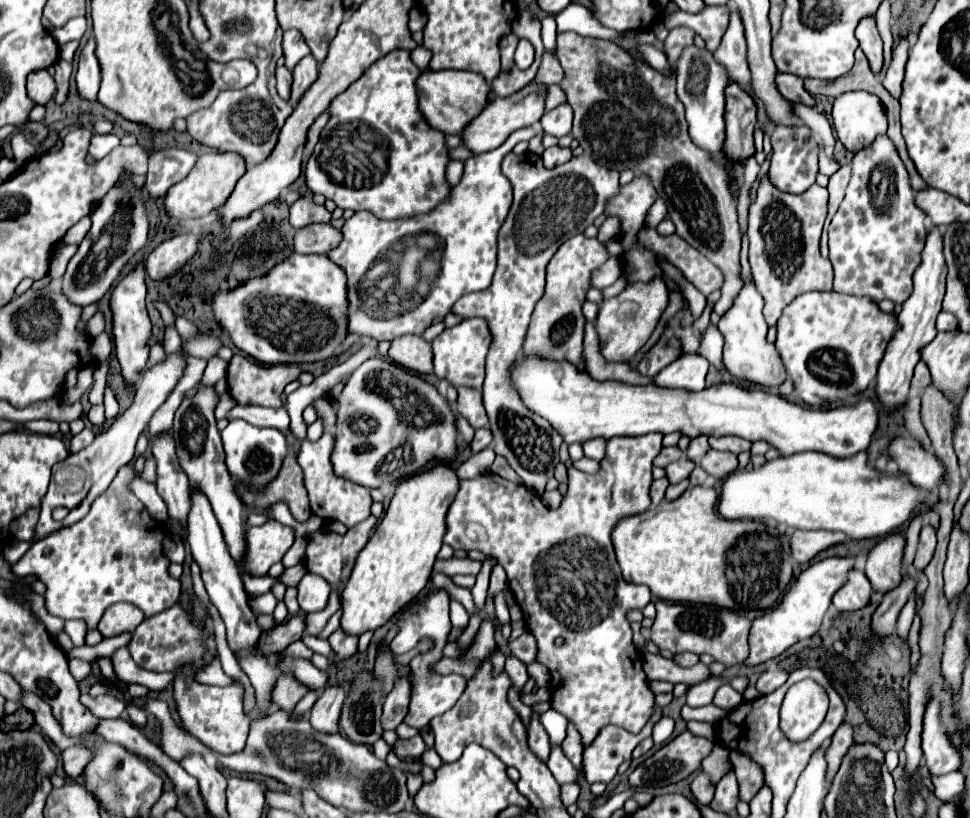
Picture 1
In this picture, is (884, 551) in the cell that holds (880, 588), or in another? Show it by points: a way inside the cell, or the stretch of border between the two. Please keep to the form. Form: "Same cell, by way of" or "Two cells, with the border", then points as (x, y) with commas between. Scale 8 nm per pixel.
Same cell, by way of (881, 570)

